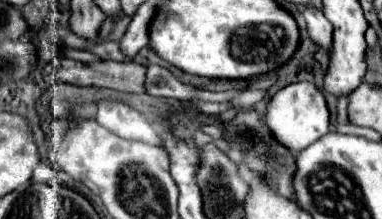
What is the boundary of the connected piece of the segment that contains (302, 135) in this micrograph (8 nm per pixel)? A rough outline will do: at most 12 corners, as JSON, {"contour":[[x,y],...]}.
{"contour":[[289,84],[265,120],[283,146],[301,152],[329,132],[325,94]]}

